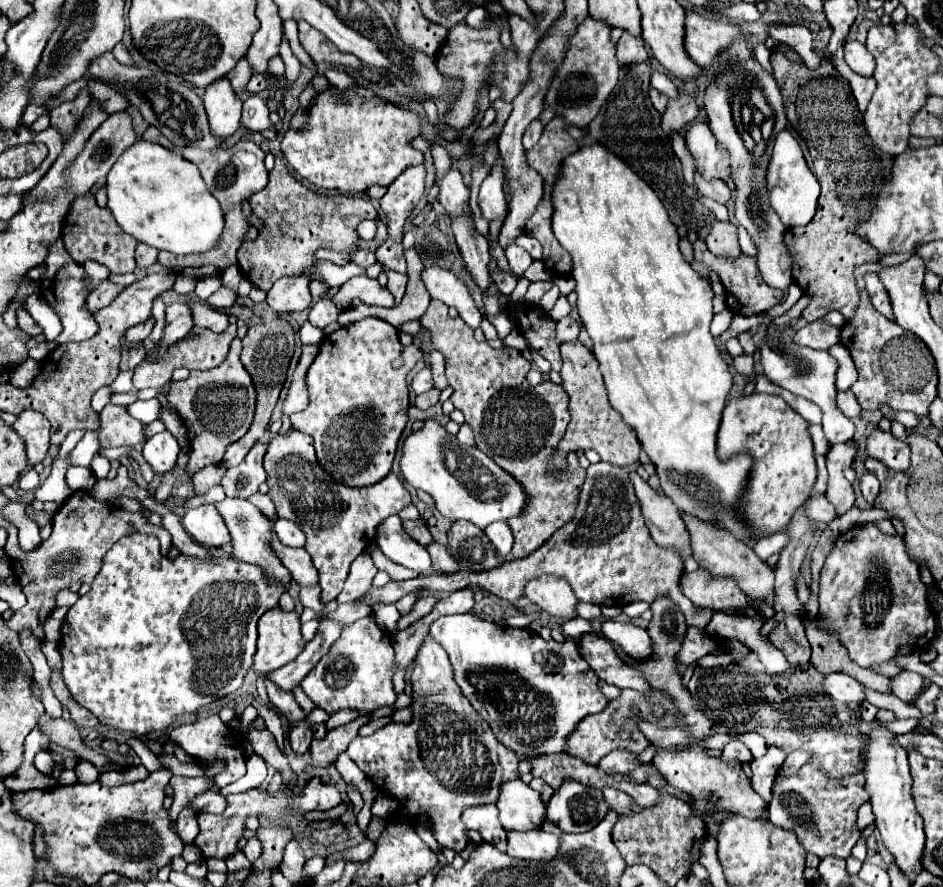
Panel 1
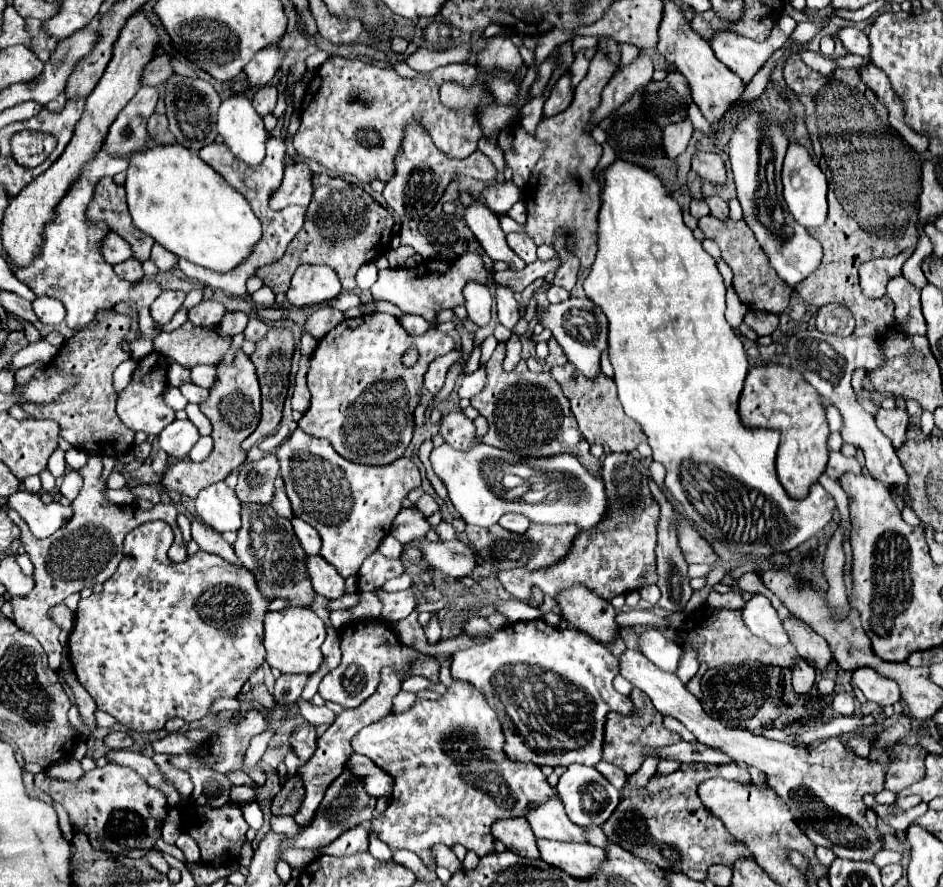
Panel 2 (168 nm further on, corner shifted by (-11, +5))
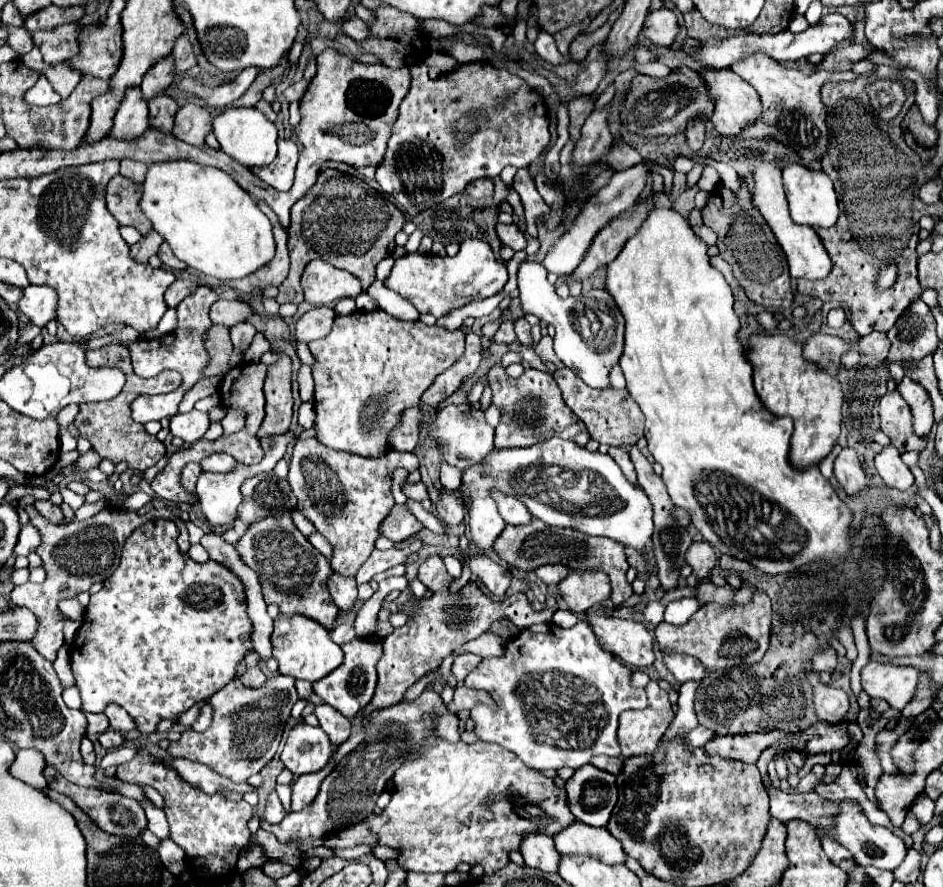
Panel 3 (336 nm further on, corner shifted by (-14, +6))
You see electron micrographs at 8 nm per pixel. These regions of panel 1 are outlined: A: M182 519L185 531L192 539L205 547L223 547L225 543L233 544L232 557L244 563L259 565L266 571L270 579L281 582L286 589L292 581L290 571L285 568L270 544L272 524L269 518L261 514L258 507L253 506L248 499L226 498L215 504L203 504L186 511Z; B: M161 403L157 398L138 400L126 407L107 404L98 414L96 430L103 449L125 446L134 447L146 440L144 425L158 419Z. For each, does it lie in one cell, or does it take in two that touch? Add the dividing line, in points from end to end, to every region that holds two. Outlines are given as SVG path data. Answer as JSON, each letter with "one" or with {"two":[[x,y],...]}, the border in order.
{"A":{"two":[[214,504],[214,508],[229,533],[230,542]]},"B":{"two":[[125,407],[127,413],[144,424]]}}

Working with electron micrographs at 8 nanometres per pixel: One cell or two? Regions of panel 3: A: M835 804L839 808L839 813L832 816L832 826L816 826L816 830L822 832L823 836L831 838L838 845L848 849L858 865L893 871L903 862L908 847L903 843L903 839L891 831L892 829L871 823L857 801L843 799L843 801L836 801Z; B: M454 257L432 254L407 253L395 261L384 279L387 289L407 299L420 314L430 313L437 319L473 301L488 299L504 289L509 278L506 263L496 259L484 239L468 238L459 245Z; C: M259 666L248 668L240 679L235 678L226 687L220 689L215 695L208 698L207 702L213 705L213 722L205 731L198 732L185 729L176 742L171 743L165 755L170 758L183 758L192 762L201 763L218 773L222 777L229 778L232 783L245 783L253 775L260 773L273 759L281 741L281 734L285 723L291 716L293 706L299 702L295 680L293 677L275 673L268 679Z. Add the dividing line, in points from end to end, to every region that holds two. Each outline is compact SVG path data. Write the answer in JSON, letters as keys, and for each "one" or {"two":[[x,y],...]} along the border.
{"A":"one","B":"one","C":{"two":[[240,679],[250,688],[258,688],[268,679]]}}

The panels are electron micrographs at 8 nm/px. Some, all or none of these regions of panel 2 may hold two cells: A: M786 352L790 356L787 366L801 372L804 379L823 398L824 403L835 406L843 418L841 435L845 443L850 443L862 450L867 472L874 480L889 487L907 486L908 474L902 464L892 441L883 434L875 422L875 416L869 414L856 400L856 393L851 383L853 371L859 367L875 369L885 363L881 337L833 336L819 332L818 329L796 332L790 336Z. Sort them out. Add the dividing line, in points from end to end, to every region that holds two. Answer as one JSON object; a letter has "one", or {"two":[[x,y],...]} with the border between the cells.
{"A":"one"}

